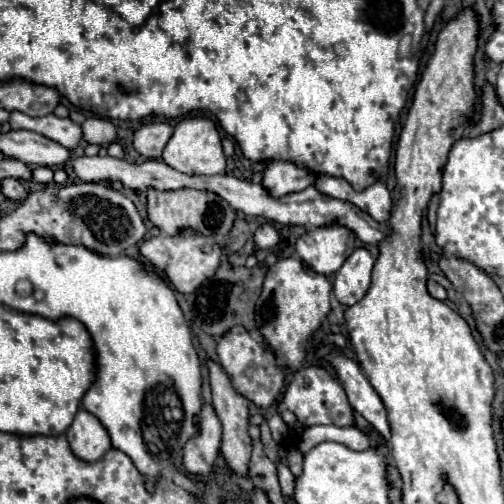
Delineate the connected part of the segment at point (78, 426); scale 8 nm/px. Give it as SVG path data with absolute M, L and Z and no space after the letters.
M84 408L78 410L74 422L66 430L66 438L72 446L72 452L86 462L100 460L112 446L108 430Z

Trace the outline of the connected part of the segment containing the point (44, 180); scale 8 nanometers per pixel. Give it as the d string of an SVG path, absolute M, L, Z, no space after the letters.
M42 166L33 171L34 181L41 184L48 184L53 181L54 171L51 168Z

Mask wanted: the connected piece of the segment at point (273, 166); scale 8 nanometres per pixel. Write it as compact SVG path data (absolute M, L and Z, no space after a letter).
M276 160L268 162L264 170L264 182L262 186L272 194L272 196L284 196L290 192L300 192L316 182L316 174L310 172L308 168L296 166L288 160Z

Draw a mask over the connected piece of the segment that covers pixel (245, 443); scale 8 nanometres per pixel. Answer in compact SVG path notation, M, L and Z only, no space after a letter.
M208 360L208 376L212 386L212 406L222 422L222 454L226 458L226 464L236 474L248 476L248 462L252 454L252 440L248 436L248 400L232 388L228 374L222 372L222 368L212 360Z

